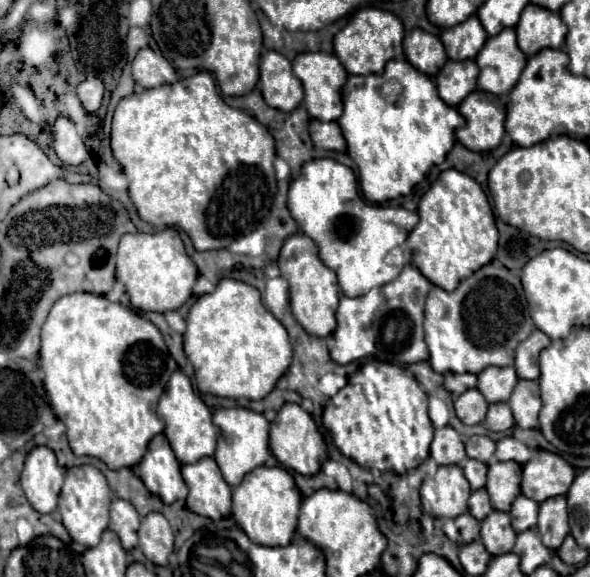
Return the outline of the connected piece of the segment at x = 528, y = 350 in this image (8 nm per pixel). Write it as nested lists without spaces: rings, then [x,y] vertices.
[[[534,329],[532,335],[524,343],[520,343],[520,347],[516,349],[516,363],[514,363],[520,379],[538,379],[540,377],[538,355],[548,345],[550,345],[548,335],[544,335],[538,329]]]

